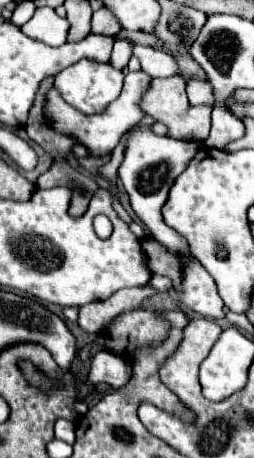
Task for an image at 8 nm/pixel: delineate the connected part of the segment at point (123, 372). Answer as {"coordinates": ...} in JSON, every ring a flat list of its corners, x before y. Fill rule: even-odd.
{"coordinates":[[99,351,93,361,91,361,91,373,87,377,89,385,97,385,97,383,109,383,111,387,121,387,129,381,131,373,127,363,121,363,121,357,111,353,111,351]]}

